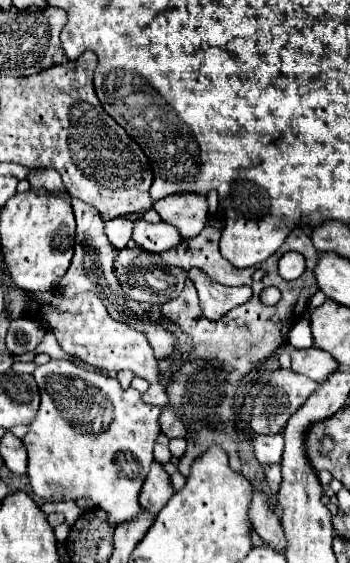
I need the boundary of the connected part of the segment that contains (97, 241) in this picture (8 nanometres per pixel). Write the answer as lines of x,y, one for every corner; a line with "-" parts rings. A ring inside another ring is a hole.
69,197
69,199
71,199
75,219
77,219
75,255
73,255
73,261
71,261
71,267
69,267
67,275
59,283
59,289
61,289
59,293
65,295
65,297
73,297
73,295
79,295
83,291
93,291
105,301
111,315
115,311
119,311
119,313
143,313
145,315
145,311
141,311
139,303
135,303
135,301
131,301
123,295
119,283
113,275
113,259
117,257
117,249
109,243
109,239
103,233
103,219
99,217
99,213
93,207
85,205
77,197

